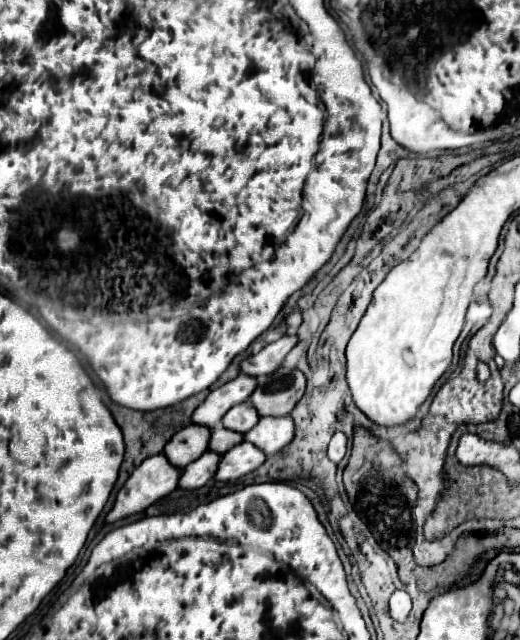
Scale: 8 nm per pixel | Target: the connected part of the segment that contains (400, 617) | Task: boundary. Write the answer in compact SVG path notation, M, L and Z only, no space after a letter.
M395 590L391 600L389 600L389 608L391 608L391 618L395 622L405 622L405 618L411 612L411 598L405 590Z

